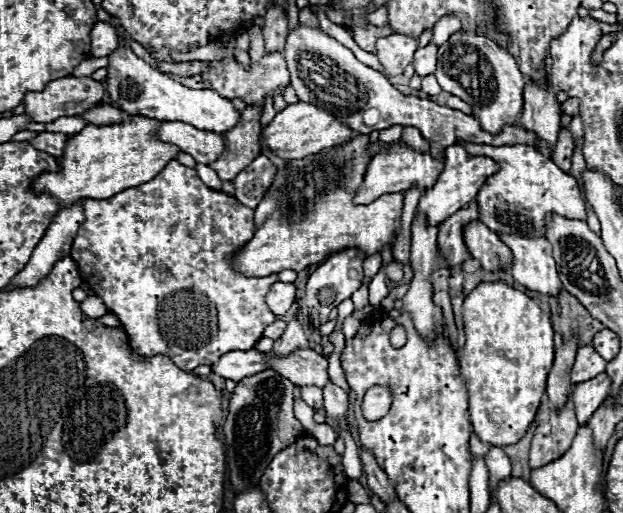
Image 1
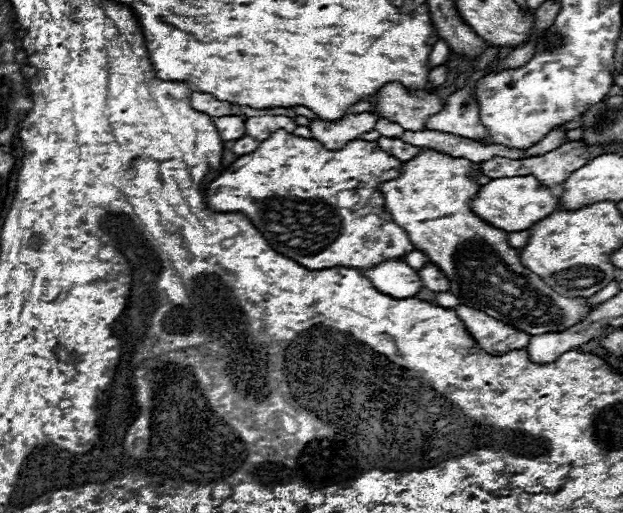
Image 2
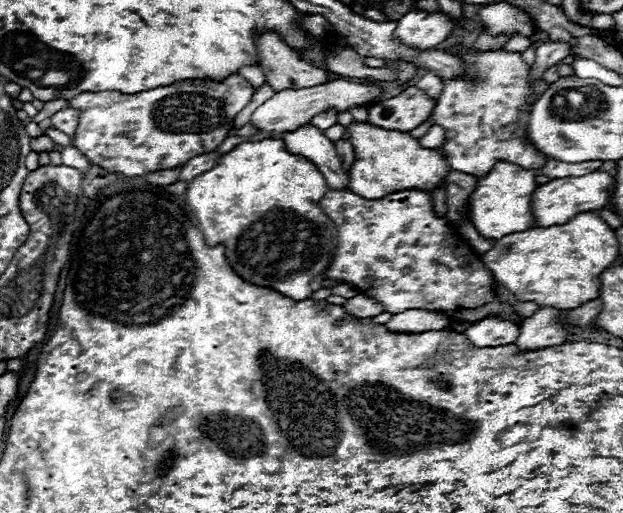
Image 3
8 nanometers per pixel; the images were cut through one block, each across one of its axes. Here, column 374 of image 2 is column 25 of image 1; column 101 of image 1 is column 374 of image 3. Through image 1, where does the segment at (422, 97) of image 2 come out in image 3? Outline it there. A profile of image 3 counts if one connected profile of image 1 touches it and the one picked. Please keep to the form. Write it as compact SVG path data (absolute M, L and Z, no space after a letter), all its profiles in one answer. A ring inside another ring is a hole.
M342 78L314 86L314 88L304 88L304 90L282 90L282 92L276 92L272 98L268 98L262 106L258 106L252 112L252 124L264 134L268 134L270 138L276 138L282 132L296 130L308 124L320 112L336 110L338 114L342 114L354 106L370 106L380 94L382 94L382 88L376 82L356 84L356 82L348 82Z

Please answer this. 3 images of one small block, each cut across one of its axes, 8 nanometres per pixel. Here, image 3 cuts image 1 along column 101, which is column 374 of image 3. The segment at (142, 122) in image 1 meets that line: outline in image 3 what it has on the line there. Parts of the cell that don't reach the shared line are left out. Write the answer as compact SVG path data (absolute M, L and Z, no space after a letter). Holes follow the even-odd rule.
M368 122L350 124L348 132L348 140L356 150L356 162L350 168L350 190L368 200L388 196L404 188L420 188L424 192L432 192L446 180L448 172L452 170L442 150L422 148L420 142L410 136L410 132L384 130Z

